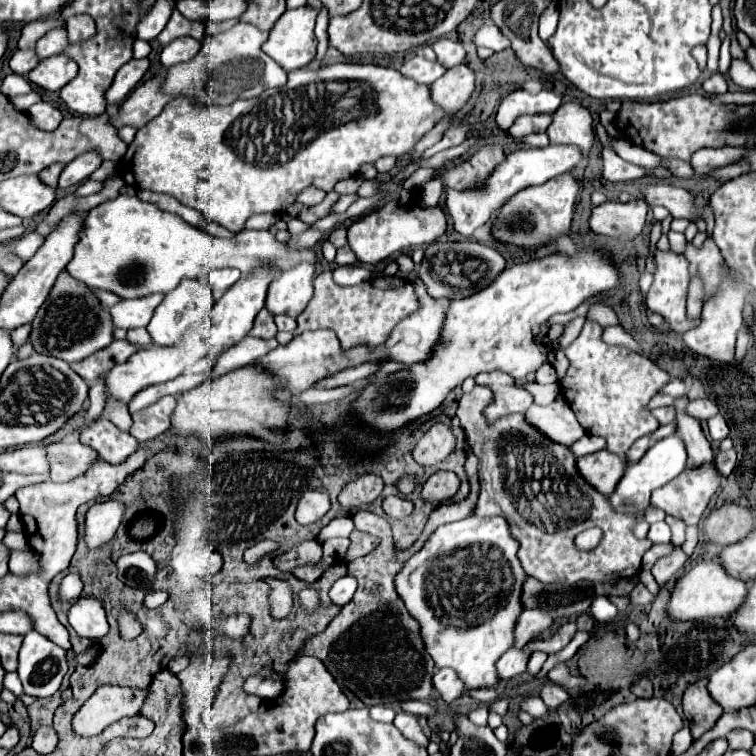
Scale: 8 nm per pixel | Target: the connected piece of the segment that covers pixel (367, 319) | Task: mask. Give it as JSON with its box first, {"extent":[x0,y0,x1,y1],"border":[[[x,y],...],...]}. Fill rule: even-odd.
{"extent":[297,271,417,349],"border":[[[323,271],[315,277],[313,287],[313,297],[307,309],[297,317],[297,335],[317,327],[331,329],[337,333],[343,349],[351,349],[355,345],[379,345],[401,317],[417,309],[413,285],[399,277],[375,277],[355,287],[339,287],[333,283],[331,271]]]}

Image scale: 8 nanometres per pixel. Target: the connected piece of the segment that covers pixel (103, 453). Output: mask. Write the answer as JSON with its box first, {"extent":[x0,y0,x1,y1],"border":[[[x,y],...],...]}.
{"extent":[79,419,139,465],"border":[[[97,419],[91,425],[83,427],[79,431],[79,441],[93,447],[99,457],[111,465],[125,461],[139,447],[129,433],[119,431],[107,419]]]}

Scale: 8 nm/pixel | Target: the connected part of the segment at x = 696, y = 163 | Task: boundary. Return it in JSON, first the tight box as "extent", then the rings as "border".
{"extent":[689,147,749,175],"border":[[[721,147],[721,149],[699,149],[697,153],[691,155],[689,165],[693,167],[695,175],[707,175],[711,169],[715,167],[723,167],[729,165],[733,161],[737,161],[745,151],[749,149],[741,149],[741,147]]]}

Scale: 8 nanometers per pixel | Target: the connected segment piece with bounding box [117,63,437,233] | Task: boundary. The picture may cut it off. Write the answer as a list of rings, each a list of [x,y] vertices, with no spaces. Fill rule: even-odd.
[[[335,63],[329,67],[315,69],[315,71],[303,67],[303,69],[289,73],[289,81],[285,87],[269,89],[255,99],[235,101],[229,107],[199,109],[197,105],[193,105],[193,101],[185,101],[185,99],[169,101],[165,105],[165,109],[149,125],[145,125],[145,129],[137,131],[137,135],[131,143],[131,151],[127,151],[125,157],[119,161],[117,175],[121,175],[121,171],[123,171],[123,179],[127,185],[131,185],[135,189],[141,187],[141,189],[157,191],[157,193],[167,193],[167,195],[175,197],[181,205],[187,205],[187,207],[199,211],[209,223],[219,223],[221,227],[237,233],[243,229],[243,223],[255,213],[267,213],[267,211],[285,213],[295,203],[295,197],[299,195],[299,191],[303,191],[307,187],[317,187],[317,189],[323,189],[325,193],[329,193],[337,181],[357,177],[359,175],[357,171],[363,163],[375,163],[379,157],[387,157],[387,155],[393,155],[393,157],[405,155],[427,131],[433,129],[435,121],[437,121],[437,107],[433,105],[433,101],[429,97],[429,87],[417,85],[413,79],[407,79],[405,75],[401,75],[395,69],[379,67],[379,65],[359,65],[359,63]],[[327,83],[335,83],[335,91],[329,91]]]

